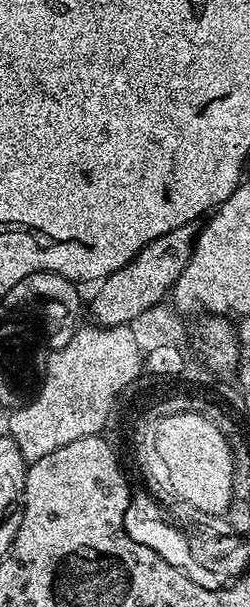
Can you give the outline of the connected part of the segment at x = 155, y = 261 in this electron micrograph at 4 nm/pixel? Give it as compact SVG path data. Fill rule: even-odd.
M194 222L169 229L169 233L149 241L149 245L139 250L126 265L102 280L91 299L91 315L95 318L92 320L101 327L126 327L147 309L162 304L181 277L185 265L189 265L199 228L200 224Z

